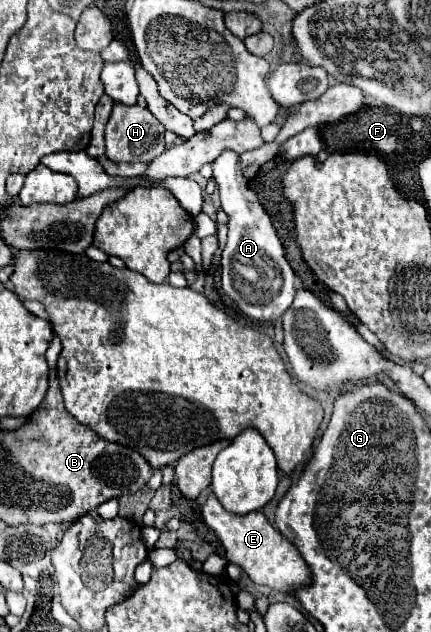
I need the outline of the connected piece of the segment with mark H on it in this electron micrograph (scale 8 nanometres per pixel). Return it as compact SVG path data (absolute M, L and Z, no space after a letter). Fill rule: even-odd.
M114 103L112 115L106 123L106 157L110 161L128 161L128 163L150 163L164 151L164 125L140 105L122 105Z

